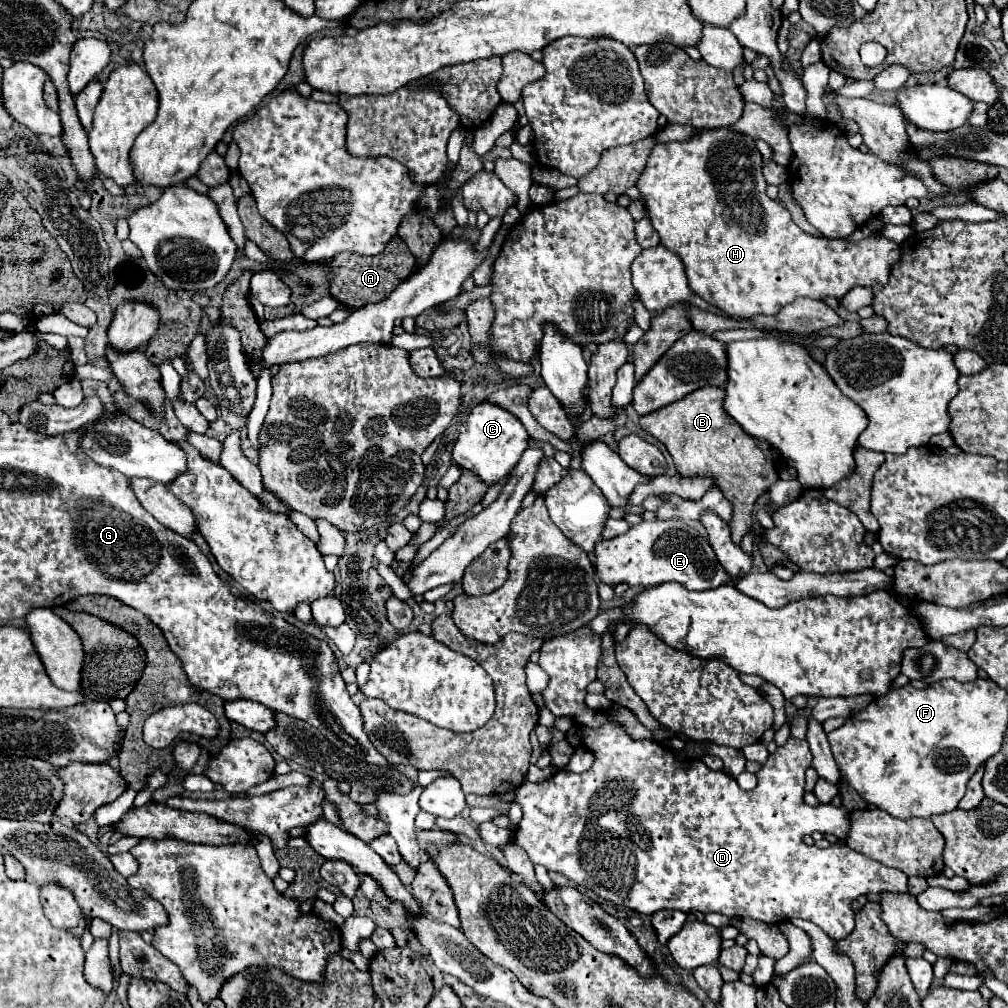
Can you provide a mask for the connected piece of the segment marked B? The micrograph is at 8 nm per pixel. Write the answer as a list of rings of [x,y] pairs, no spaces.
[[[705,386],[665,408],[641,416],[639,424],[645,432],[665,444],[681,476],[715,478],[715,484],[721,486],[725,498],[733,502],[733,522],[729,526],[731,540],[739,544],[753,522],[751,512],[755,500],[767,492],[767,488],[777,482],[779,476],[773,466],[771,446],[765,440],[749,436],[733,418],[729,418],[729,414],[723,410],[723,398],[723,388]]]

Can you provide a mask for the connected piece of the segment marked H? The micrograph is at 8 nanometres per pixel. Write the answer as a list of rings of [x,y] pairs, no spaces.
[[[731,128],[701,130],[683,142],[657,144],[647,158],[637,188],[649,220],[653,218],[651,224],[661,244],[681,258],[691,290],[731,316],[751,318],[757,314],[777,314],[799,296],[809,296],[813,300],[833,296],[841,300],[855,286],[885,286],[889,284],[891,268],[901,260],[901,246],[881,234],[855,242],[803,232],[791,220],[787,208],[765,194],[763,158],[755,150],[755,140]]]

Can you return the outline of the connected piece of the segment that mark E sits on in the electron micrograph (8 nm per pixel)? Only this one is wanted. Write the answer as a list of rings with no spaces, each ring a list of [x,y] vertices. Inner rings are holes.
[[[653,520],[635,524],[629,532],[617,538],[599,540],[595,546],[595,556],[599,580],[611,586],[627,582],[629,586],[651,588],[663,582],[679,582],[687,590],[709,590],[725,584],[725,580],[731,578],[717,562],[709,540],[681,520]]]

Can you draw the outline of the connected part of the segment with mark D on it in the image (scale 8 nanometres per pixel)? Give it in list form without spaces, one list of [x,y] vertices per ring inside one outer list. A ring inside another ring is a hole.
[[[583,626],[579,630],[573,630],[569,634],[557,636],[553,640],[547,640],[545,646],[541,648],[541,658],[539,658],[539,666],[549,674],[549,686],[543,692],[545,698],[545,706],[559,718],[559,716],[569,716],[573,718],[575,724],[585,726],[585,730],[589,730],[589,734],[585,734],[585,746],[595,754],[595,762],[593,766],[583,772],[583,774],[575,774],[575,772],[567,772],[567,770],[559,770],[557,774],[553,774],[549,780],[541,782],[541,784],[531,784],[525,782],[517,792],[515,792],[515,802],[521,806],[523,810],[523,818],[517,826],[515,832],[515,844],[519,848],[523,848],[529,856],[529,860],[533,862],[533,866],[545,866],[549,872],[557,872],[567,876],[569,880],[573,880],[579,886],[585,886],[587,890],[595,892],[599,898],[603,900],[611,900],[615,906],[619,908],[627,908],[633,910],[637,914],[645,914],[651,916],[657,910],[663,908],[671,908],[671,910],[681,910],[681,912],[717,912],[723,914],[727,918],[753,918],[759,922],[767,922],[767,924],[777,924],[781,920],[789,920],[789,918],[803,918],[809,920],[813,924],[817,924],[829,938],[833,940],[841,940],[845,938],[851,930],[853,930],[853,908],[851,902],[859,896],[867,896],[867,894],[879,894],[879,892],[907,892],[907,874],[903,874],[901,870],[883,866],[875,860],[869,860],[849,848],[811,848],[803,842],[803,836],[813,834],[813,832],[837,832],[837,830],[849,830],[850,828],[850,811],[841,806],[833,806],[833,804],[821,804],[817,808],[805,804],[803,796],[805,796],[805,770],[811,766],[811,752],[807,746],[807,740],[799,740],[799,738],[789,738],[783,746],[779,746],[773,754],[769,754],[767,762],[763,764],[763,768],[757,772],[757,786],[749,792],[743,792],[735,778],[729,776],[727,772],[715,772],[709,770],[701,760],[697,758],[685,758],[685,760],[675,760],[671,756],[671,750],[665,746],[659,746],[655,742],[649,740],[631,740],[625,732],[625,728],[609,722],[609,718],[605,716],[605,712],[595,712],[591,708],[585,706],[583,698],[587,694],[587,684],[591,684],[595,680],[595,670],[597,670],[597,662],[601,656],[601,636],[595,634],[589,626]],[[619,792],[631,792],[631,802],[625,804],[623,808],[619,808]]]

